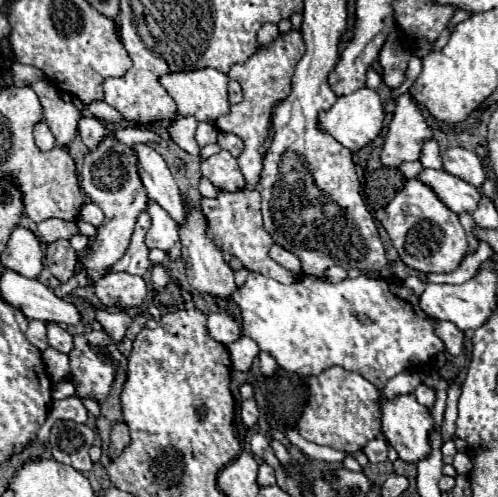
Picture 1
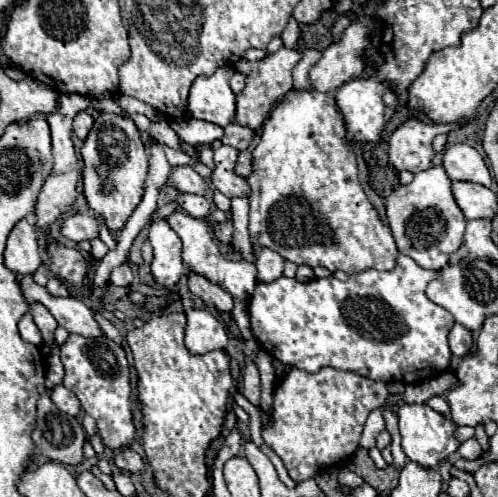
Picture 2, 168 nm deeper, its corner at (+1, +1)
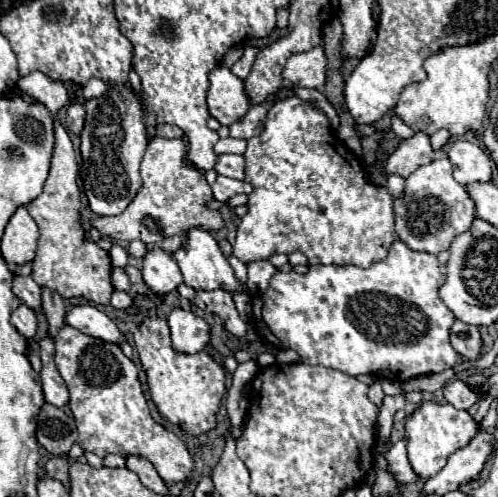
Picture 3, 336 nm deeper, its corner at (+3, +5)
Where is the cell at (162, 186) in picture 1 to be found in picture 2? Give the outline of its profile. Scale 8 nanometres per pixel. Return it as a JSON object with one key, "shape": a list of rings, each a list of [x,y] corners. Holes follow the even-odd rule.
{"shape":[[[175,211],[167,217],[167,223],[175,229],[175,233],[181,237],[183,241],[183,263],[211,279],[213,283],[219,283],[223,289],[227,289],[233,297],[241,299],[243,303],[247,303],[247,299],[251,297],[251,291],[255,289],[255,283],[257,283],[257,271],[255,271],[255,265],[249,263],[249,261],[239,261],[239,263],[233,263],[229,259],[223,259],[223,255],[219,253],[219,243],[211,239],[209,235],[209,223],[205,219],[193,219],[191,215],[183,213],[183,211]]]}

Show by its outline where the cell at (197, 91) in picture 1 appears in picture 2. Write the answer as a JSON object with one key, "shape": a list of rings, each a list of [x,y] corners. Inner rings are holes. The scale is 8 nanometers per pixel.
{"shape":[[[221,67],[211,77],[197,77],[189,91],[187,109],[195,119],[225,127],[235,117],[235,95],[229,87],[233,67]]]}

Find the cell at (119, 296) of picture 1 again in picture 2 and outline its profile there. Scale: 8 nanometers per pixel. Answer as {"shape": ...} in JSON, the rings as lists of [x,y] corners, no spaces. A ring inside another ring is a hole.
{"shape":[[[123,263],[123,265],[115,267],[113,273],[111,273],[109,283],[111,285],[119,285],[119,287],[129,287],[133,283],[133,271],[131,271],[129,263]]]}

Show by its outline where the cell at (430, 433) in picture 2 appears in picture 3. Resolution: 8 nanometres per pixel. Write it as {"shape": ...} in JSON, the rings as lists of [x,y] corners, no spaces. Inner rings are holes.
{"shape":[[[427,401],[419,409],[413,411],[413,415],[407,417],[407,455],[413,471],[421,481],[427,481],[429,477],[437,475],[443,465],[447,463],[449,455],[453,455],[457,449],[465,447],[477,433],[479,423],[469,415],[469,411],[455,409],[449,403],[433,403]]]}

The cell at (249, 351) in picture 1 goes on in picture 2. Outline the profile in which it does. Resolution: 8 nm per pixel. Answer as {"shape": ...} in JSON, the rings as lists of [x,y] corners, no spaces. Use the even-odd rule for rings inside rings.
{"shape":[[[235,299],[235,305],[233,305],[233,317],[239,325],[239,331],[243,335],[245,341],[249,341],[253,335],[251,335],[251,327],[249,327],[249,319],[247,319],[247,305],[241,301],[241,299]]]}

